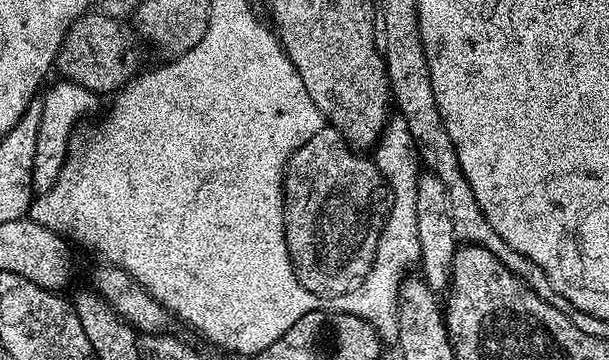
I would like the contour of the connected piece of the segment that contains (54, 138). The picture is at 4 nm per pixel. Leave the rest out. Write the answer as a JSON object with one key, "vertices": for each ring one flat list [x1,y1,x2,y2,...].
{"vertices":[[56,80,56,83,50,86,43,91,45,94,42,94,42,122,38,124,38,148,34,152,32,188,37,195,54,188,58,172,62,172,65,162,70,157,70,147,74,142,72,129,79,124,80,118,86,117,95,108,98,102,97,95,82,88,82,84]]}

